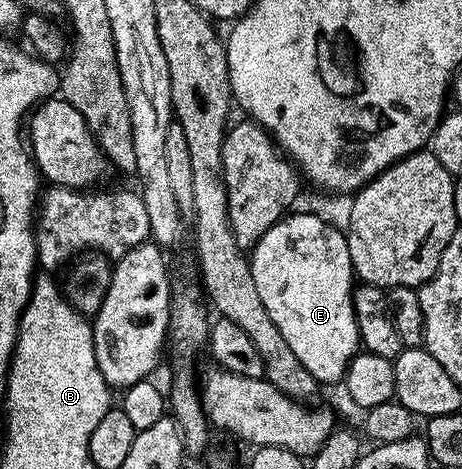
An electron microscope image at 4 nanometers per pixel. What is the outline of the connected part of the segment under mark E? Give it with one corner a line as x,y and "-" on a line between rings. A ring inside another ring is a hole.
291,212
268,227
264,235
255,244
249,254
252,279
256,279
256,291
260,300
268,310
268,316
280,335
288,339
288,347
296,354
296,359
308,367
308,371
319,383
326,381
341,382
346,376
346,371
360,352
358,340
358,324
354,314
354,290
356,278
352,259
348,255
346,234
341,228
329,225
322,217
314,213

